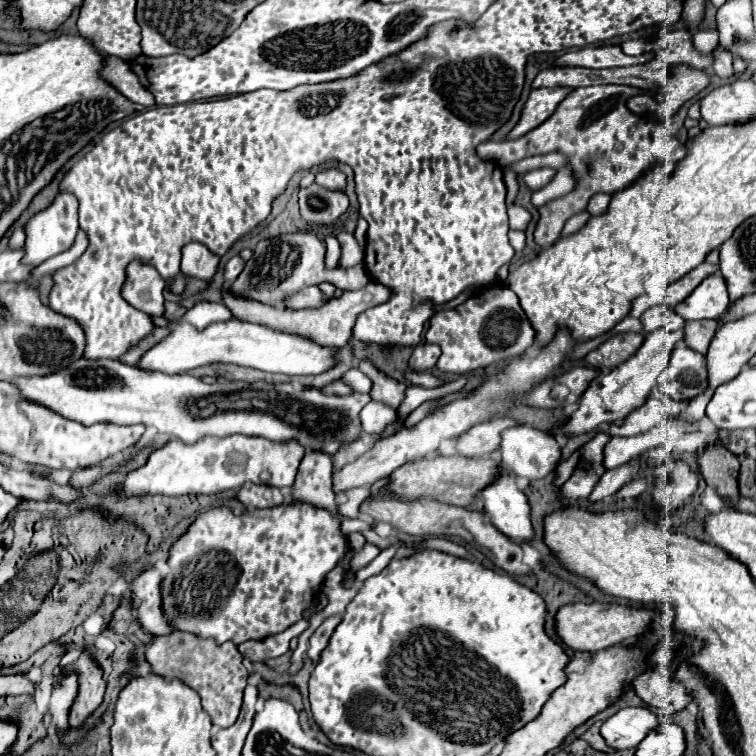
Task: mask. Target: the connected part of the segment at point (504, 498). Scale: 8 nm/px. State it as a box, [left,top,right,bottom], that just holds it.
[480,474,534,546]

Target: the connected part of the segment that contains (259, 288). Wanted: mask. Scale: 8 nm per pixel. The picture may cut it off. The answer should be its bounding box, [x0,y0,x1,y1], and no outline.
[232,232,370,306]

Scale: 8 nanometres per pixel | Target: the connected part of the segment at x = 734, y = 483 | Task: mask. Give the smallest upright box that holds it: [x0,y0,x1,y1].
[698,446,740,504]

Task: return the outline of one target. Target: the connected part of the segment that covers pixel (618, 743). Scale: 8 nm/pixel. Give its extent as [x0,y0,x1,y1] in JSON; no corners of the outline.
[602,708,658,750]

